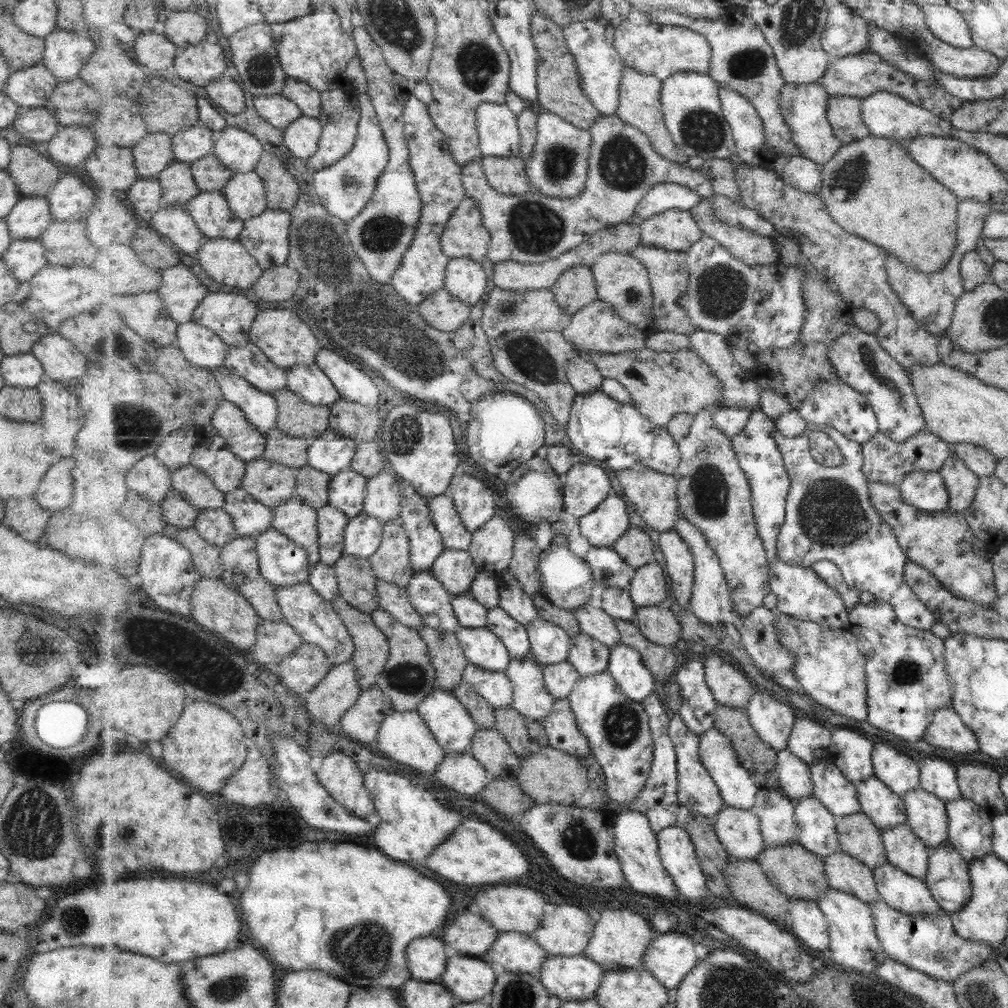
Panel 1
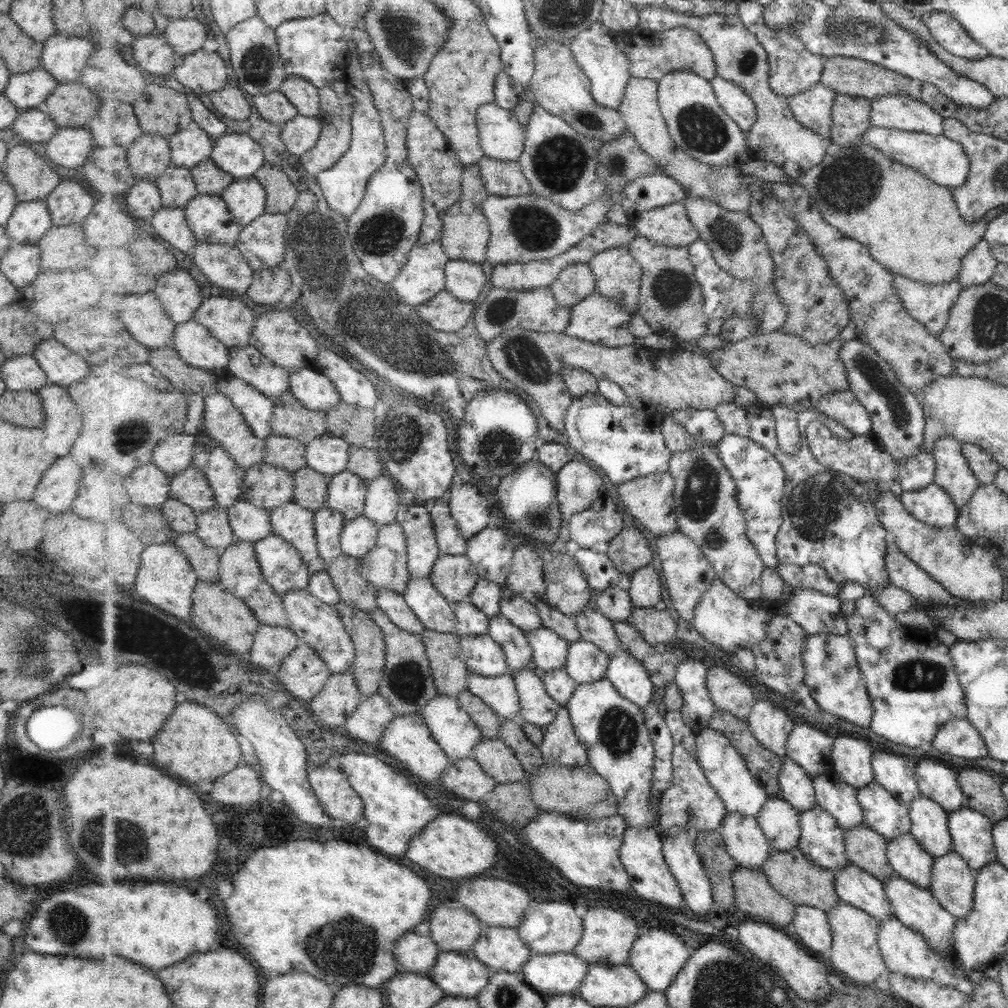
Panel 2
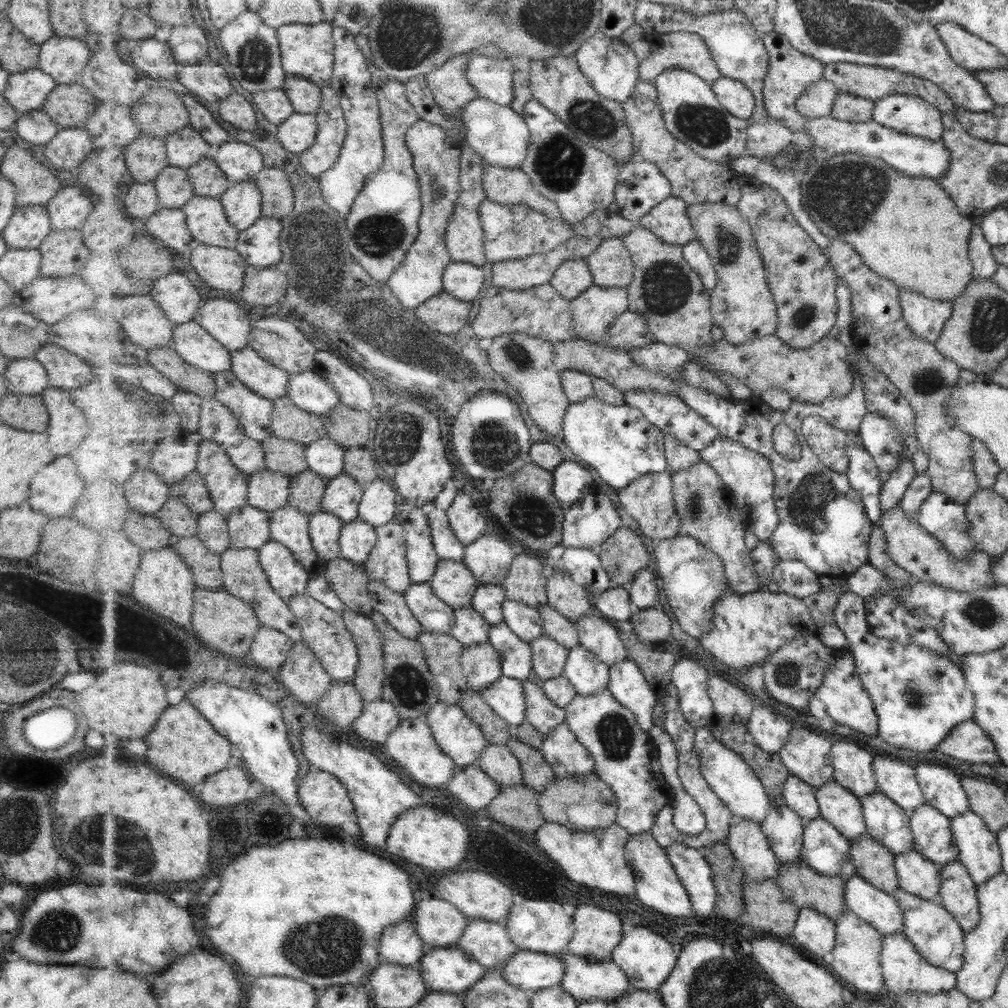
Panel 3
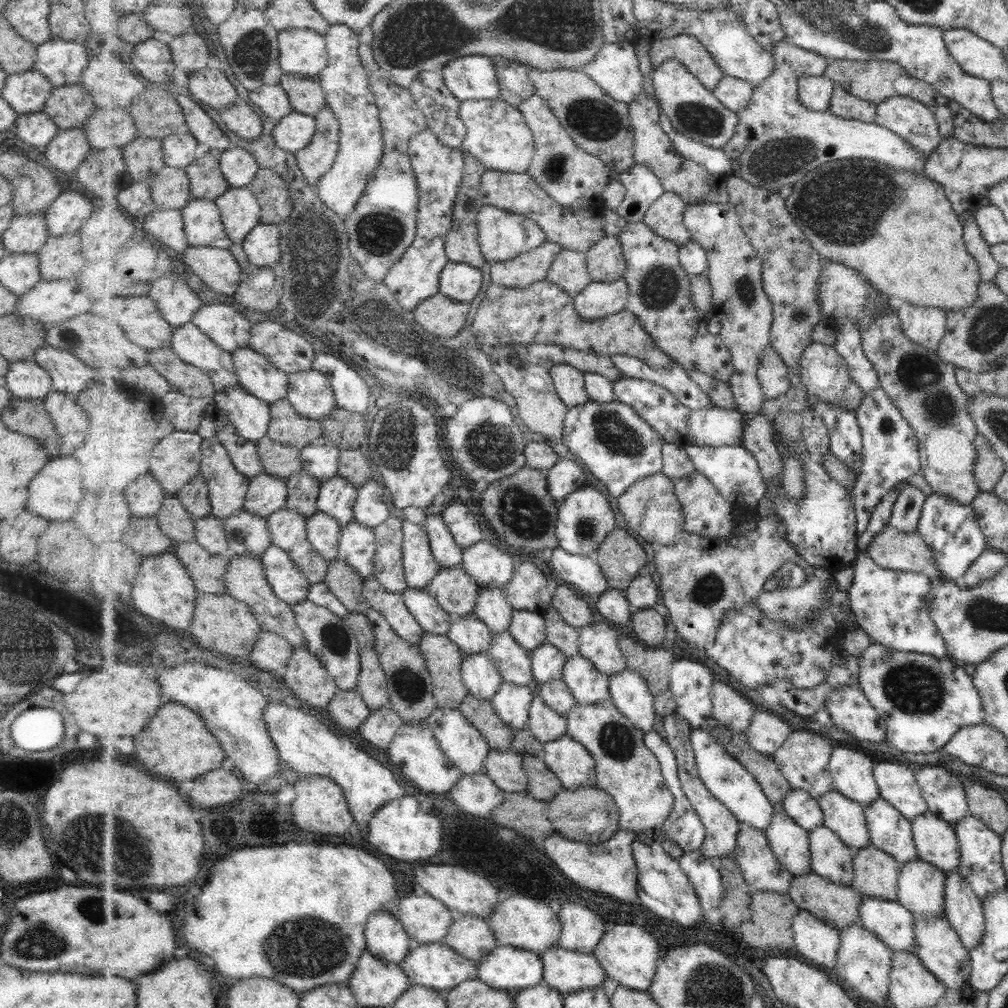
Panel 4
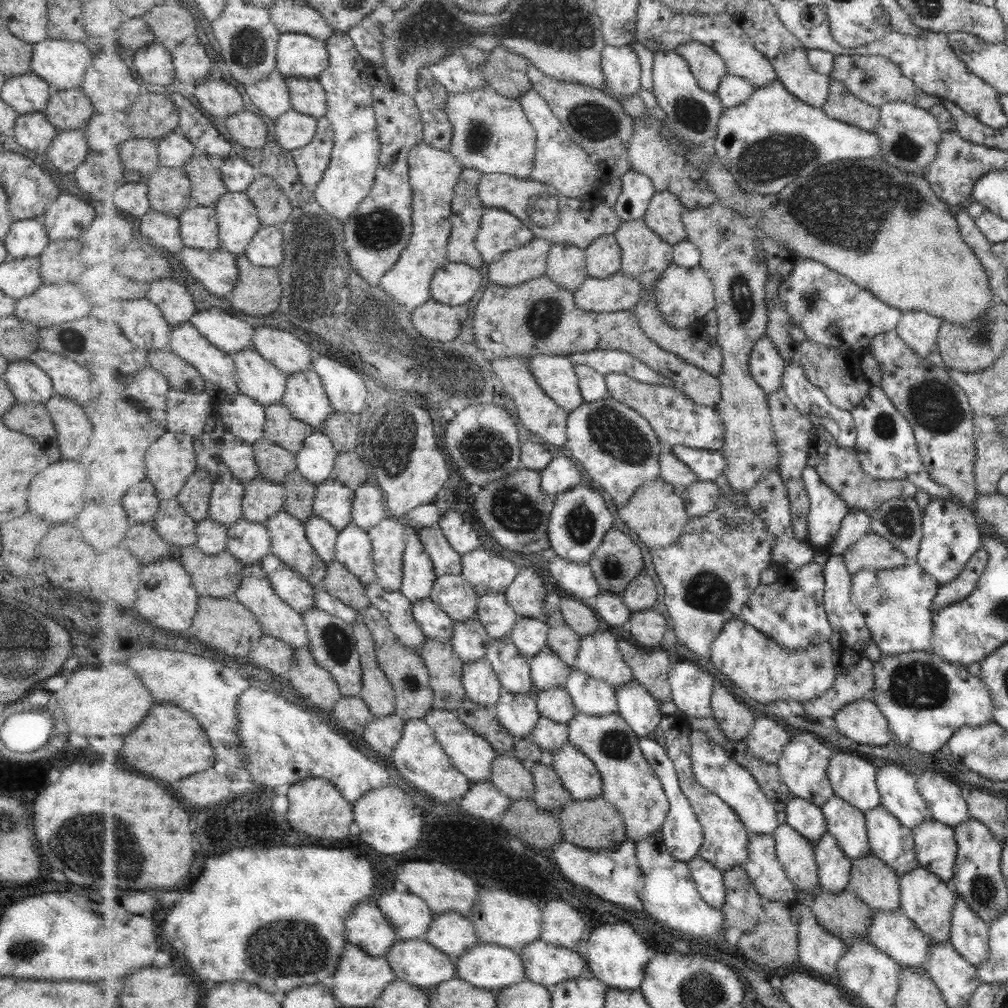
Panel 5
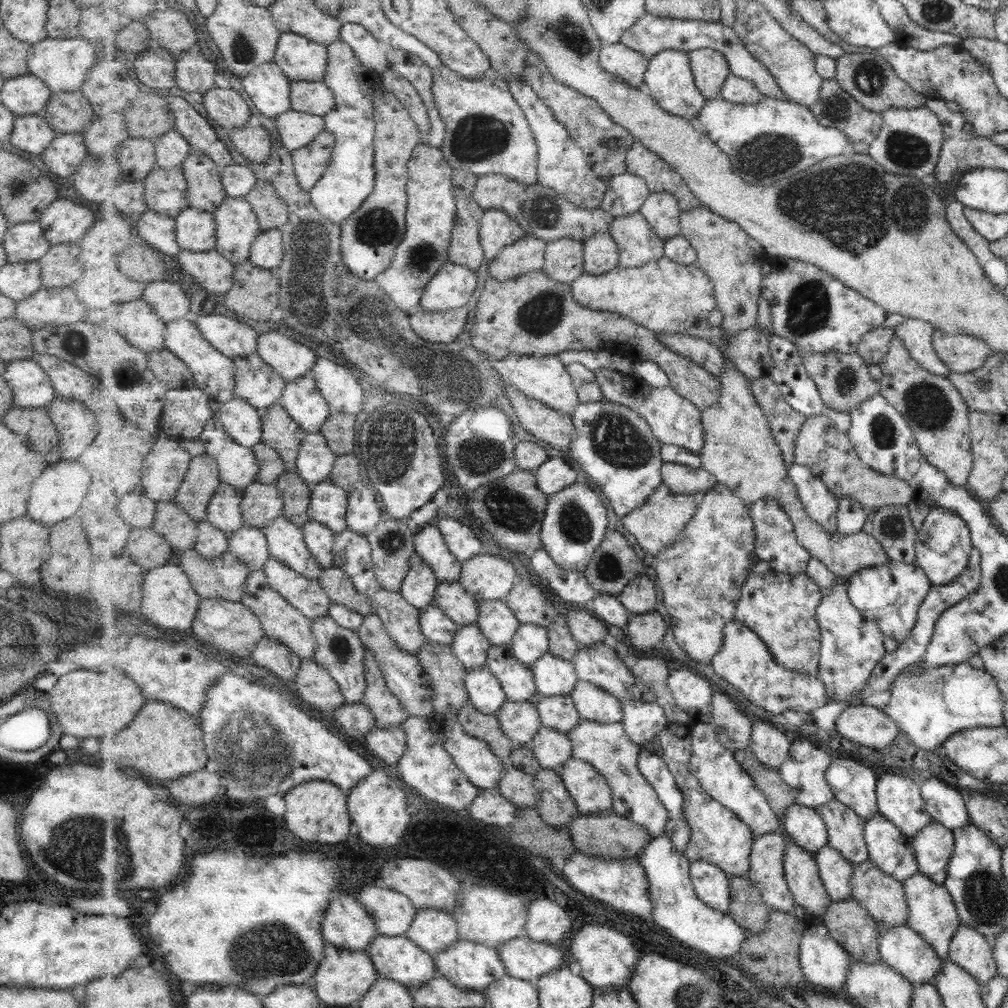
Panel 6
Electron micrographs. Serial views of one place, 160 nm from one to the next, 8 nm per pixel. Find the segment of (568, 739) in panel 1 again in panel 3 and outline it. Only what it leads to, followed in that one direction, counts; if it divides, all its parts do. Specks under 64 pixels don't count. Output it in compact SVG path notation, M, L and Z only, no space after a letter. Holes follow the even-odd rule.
M567 722L557 726L544 736L540 751L546 762L555 769L561 778L583 776L594 772L595 760L590 751L575 737Z

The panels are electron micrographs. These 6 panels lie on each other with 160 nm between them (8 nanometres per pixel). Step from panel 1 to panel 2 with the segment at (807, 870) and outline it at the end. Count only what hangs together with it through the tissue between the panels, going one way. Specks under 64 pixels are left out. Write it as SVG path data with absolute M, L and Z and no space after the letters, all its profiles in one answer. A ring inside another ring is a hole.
M800 847L787 852L775 850L762 866L762 870L767 874L770 884L775 887L775 890L790 898L795 905L805 904L829 911L841 901L836 890L837 873L815 865Z

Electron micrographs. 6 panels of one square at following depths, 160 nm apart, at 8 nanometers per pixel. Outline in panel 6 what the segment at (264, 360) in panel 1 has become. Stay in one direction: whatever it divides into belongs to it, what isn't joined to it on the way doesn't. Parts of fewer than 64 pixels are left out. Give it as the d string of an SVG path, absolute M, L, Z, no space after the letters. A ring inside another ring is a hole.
M258 353L243 357L235 357L235 395L239 398L247 399L253 406L259 409L266 409L270 406L277 405L285 393L288 381L282 377L270 365L265 362Z

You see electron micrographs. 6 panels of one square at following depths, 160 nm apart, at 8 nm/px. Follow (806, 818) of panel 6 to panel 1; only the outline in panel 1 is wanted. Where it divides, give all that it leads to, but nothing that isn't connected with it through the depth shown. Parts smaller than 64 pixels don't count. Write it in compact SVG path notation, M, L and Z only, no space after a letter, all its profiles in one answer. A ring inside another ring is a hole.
M788 748L778 752L776 770L781 790L794 802L814 795L810 766L799 756L791 753Z

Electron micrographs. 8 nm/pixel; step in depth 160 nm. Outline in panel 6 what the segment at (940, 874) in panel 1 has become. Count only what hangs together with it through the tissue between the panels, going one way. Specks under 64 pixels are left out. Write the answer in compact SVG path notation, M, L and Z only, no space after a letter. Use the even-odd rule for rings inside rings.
M959 922L949 944L949 959L970 974L979 985L996 975L991 947L982 934Z

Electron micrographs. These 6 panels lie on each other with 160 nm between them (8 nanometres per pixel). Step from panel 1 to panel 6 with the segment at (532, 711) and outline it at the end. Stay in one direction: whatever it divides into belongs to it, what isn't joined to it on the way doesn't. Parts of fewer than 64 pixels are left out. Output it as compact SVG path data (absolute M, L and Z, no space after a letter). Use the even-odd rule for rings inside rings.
M543 726L531 742L535 757L543 769L561 772L561 769L574 757L574 747L570 736Z

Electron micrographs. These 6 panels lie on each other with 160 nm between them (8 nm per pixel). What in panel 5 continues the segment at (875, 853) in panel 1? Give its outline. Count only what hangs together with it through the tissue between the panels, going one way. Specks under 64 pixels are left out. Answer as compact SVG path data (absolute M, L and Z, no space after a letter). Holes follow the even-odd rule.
M867 854L854 860L847 890L857 894L875 912L895 912L901 905L898 877L882 858Z

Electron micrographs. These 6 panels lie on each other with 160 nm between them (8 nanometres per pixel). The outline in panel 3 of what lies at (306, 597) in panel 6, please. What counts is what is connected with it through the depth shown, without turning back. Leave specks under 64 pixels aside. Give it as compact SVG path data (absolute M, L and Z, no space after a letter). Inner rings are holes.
M272 538L258 551L263 570L266 570L271 586L281 598L288 600L307 594L310 573L295 558L294 551Z

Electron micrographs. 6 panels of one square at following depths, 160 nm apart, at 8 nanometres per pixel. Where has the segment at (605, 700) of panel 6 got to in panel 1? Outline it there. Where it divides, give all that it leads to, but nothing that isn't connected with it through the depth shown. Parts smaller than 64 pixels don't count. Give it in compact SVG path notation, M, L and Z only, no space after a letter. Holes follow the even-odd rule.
M584 632L572 637L572 642L568 661L577 669L582 678L608 670L610 646Z

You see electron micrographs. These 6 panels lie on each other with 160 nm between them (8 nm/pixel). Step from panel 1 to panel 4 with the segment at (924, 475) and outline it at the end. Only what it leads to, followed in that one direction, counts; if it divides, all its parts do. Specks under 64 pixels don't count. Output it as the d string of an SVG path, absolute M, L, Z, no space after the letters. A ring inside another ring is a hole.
M930 493L923 501L922 518L918 519L916 531L933 551L934 562L948 581L958 582L969 565L987 548L983 534L975 526L970 505L961 505L938 493Z

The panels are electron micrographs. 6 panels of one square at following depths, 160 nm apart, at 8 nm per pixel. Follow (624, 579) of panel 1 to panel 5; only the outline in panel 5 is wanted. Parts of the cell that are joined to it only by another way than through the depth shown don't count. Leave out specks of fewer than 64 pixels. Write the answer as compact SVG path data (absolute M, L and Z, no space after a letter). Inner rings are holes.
M547 549L545 562L550 574L559 582L559 587L581 601L594 601L603 592L595 578L590 563L571 562Z

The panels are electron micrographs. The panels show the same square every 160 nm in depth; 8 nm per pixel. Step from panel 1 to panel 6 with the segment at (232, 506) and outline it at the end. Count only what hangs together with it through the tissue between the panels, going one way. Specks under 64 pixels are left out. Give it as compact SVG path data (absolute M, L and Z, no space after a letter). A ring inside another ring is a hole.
M244 525L229 534L230 552L252 570L263 569L270 558L270 546L265 531L259 527Z

